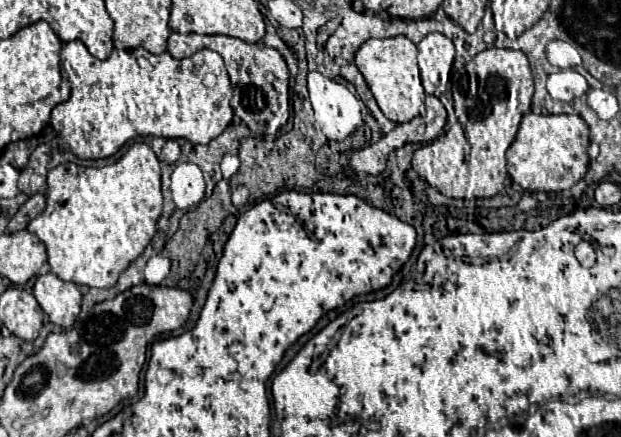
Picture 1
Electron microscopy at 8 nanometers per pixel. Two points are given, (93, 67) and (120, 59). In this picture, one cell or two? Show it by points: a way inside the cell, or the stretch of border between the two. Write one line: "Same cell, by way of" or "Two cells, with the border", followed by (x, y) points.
Same cell, by way of (106, 69)

